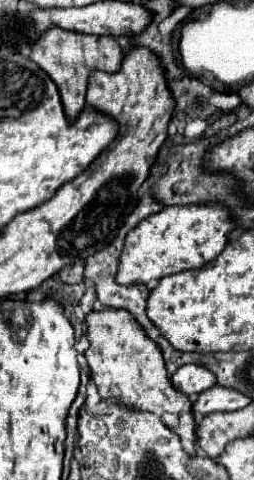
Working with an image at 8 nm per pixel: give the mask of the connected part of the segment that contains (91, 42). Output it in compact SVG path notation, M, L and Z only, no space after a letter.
M50 28L34 46L30 60L34 60L42 70L48 72L48 76L58 86L60 98L64 102L64 112L70 122L74 122L80 112L84 110L84 96L88 88L88 76L94 70L102 72L118 72L118 66L122 64L122 50L120 44L110 36L86 36L68 32L62 28Z

